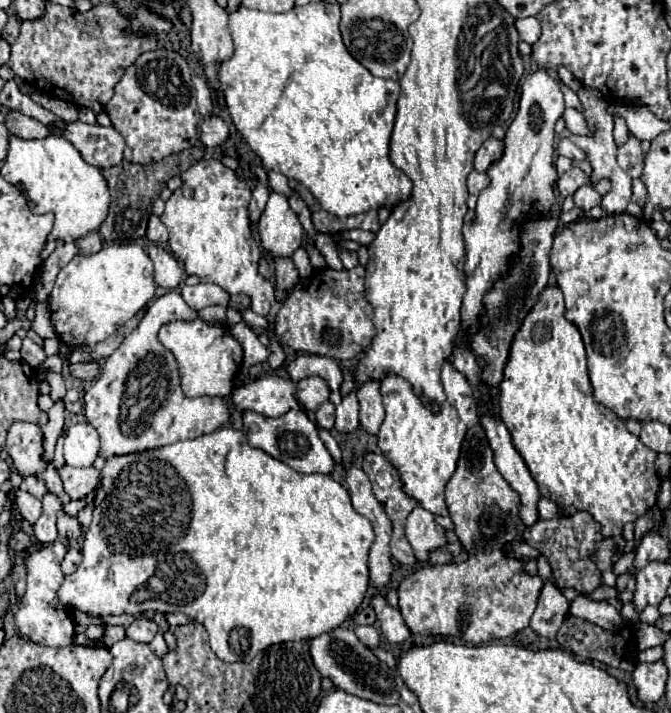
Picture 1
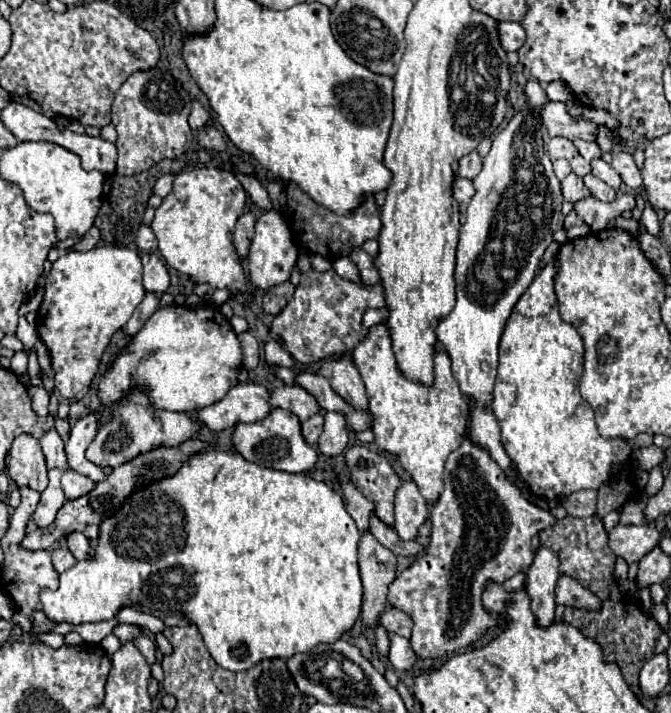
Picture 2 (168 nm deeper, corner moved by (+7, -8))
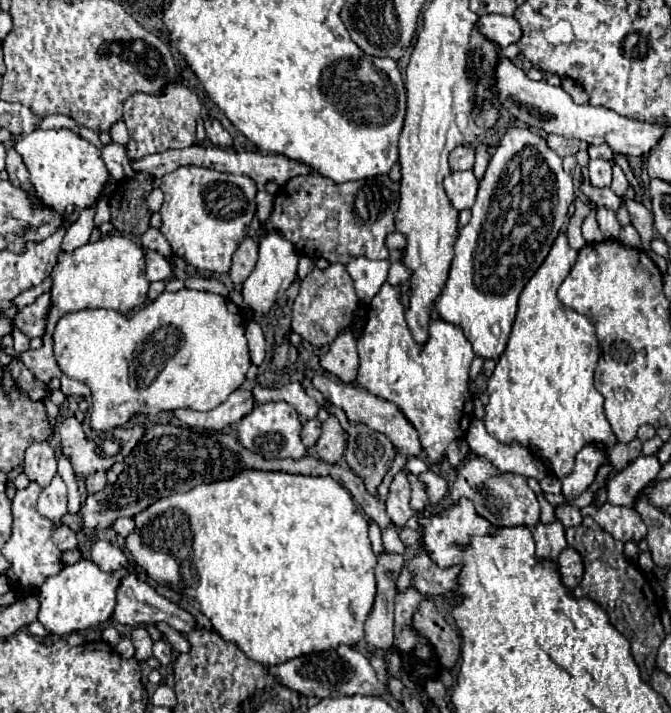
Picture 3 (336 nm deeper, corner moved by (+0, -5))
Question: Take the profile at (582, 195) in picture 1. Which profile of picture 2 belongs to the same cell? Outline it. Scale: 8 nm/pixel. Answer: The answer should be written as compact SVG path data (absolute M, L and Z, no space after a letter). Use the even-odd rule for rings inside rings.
M630 193L618 197L614 203L602 203L596 197L586 197L574 203L574 209L584 223L588 223L596 233L612 227L614 217L618 217L626 209L634 209L634 197Z

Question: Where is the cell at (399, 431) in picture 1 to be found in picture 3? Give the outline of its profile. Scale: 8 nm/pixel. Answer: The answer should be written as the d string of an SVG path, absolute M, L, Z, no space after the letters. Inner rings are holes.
M385 282L369 304L367 324L357 340L361 360L357 384L373 396L391 400L415 424L429 464L441 464L447 446L459 436L465 436L473 420L473 396L467 384L475 354L461 328L449 322L437 318L431 322L429 332L431 336L425 346L415 344L405 322L405 308L399 302L399 288Z

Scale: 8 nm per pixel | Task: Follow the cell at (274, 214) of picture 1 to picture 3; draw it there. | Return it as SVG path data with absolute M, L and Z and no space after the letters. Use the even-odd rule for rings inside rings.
M273 230L273 232L267 232L259 240L259 260L257 260L257 266L253 268L251 276L243 282L243 300L245 300L245 306L249 308L251 316L267 314L271 310L271 306L277 302L277 298L281 298L283 292L297 278L297 264L299 264L299 254L295 252L293 244L285 240L283 232Z

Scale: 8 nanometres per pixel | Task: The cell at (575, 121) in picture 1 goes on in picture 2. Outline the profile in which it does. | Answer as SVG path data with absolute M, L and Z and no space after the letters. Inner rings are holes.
M580 141L580 143L574 143L574 145L578 147L578 153L580 153L586 161L592 161L592 159L596 159L596 157L602 155L598 143L584 143L584 141Z

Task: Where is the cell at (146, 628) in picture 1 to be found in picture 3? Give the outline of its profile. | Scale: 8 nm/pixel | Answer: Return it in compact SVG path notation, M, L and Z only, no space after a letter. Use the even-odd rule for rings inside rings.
M157 640L157 642L153 642L153 656L155 656L163 666L167 666L167 664L173 660L173 650L171 650L171 646L169 646L165 640Z

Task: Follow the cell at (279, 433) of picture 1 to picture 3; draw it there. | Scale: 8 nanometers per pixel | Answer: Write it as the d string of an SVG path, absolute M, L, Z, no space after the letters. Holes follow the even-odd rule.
M287 402L257 404L253 412L247 414L237 424L237 438L247 450L263 454L267 460L273 460L273 458L301 460L307 454L307 448L301 442L301 422L295 416L295 408L291 408Z

